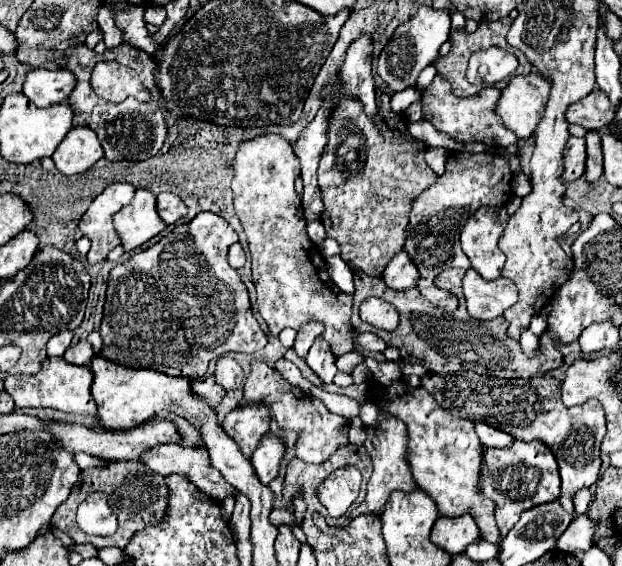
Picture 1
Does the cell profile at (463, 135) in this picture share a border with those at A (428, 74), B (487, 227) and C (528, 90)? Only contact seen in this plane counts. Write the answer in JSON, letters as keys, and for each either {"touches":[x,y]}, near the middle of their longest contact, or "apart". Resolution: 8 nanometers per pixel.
{"A":{"touches":[430,82]},"B":"apart","C":{"touches":[502,122]}}

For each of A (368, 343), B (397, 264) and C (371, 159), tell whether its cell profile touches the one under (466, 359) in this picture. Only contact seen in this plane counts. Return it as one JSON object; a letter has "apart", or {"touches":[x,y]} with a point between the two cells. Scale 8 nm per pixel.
{"A":{"touches":[378,335]},"B":{"touches":[394,289]},"C":{"touches":[365,273]}}

